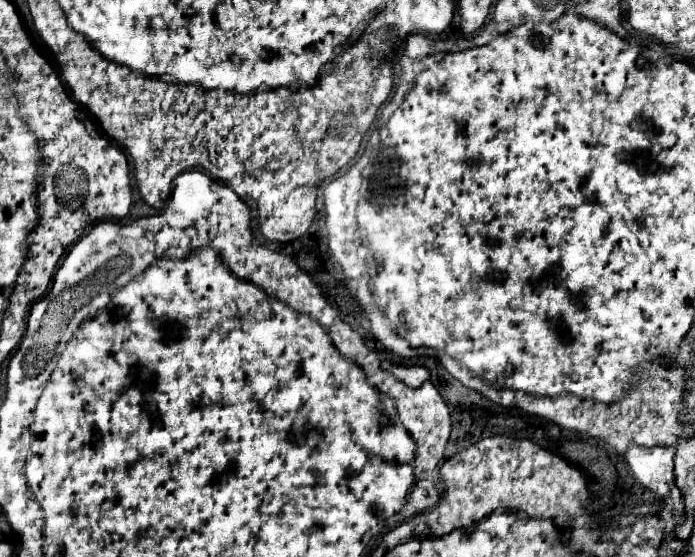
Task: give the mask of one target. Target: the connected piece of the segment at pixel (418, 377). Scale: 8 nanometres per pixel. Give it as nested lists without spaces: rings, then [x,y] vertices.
[[[384,361],[382,363],[382,369],[390,371],[396,379],[400,379],[402,383],[406,383],[408,387],[420,387],[428,377],[428,369],[426,367],[420,367],[420,365],[412,365],[412,367],[402,367],[402,365],[394,365],[390,361]]]

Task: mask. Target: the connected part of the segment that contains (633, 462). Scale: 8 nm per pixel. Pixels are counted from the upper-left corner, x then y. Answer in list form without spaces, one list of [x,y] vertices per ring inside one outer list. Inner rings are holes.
[[[630,443],[626,449],[626,461],[630,465],[630,471],[636,475],[636,481],[650,489],[652,493],[664,497],[664,507],[670,503],[670,493],[674,491],[676,499],[676,483],[674,483],[674,456],[676,447],[642,447],[636,443]]]

